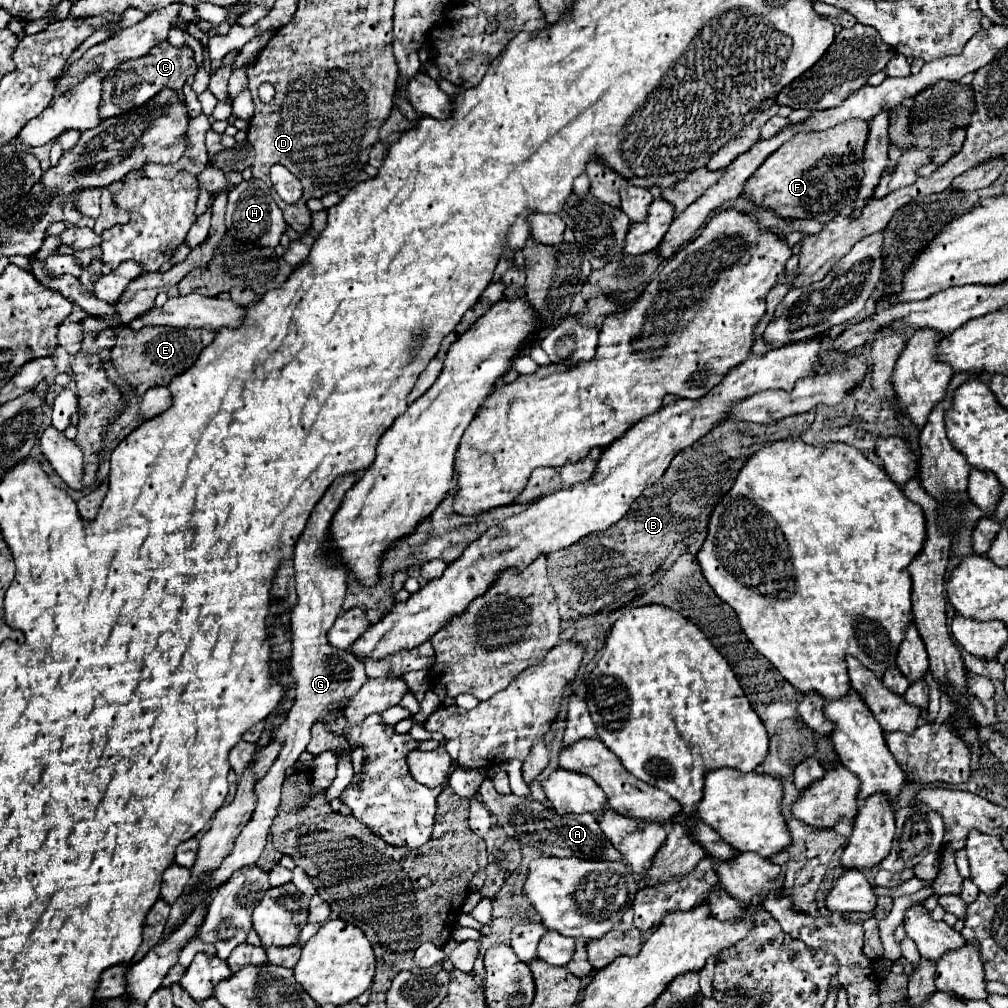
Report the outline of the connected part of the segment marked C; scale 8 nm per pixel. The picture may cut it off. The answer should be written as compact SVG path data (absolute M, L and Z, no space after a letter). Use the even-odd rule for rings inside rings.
M160 42L156 44L146 56L138 58L138 60L130 60L124 62L122 66L114 68L114 72L110 72L110 76L106 76L104 80L104 88L102 88L102 102L100 102L100 118L112 118L112 116L120 116L126 114L134 108L140 108L140 104L150 102L158 92L162 92L162 88L170 88L174 92L178 92L178 98L182 100L182 86L186 82L188 76L196 74L196 62L194 62L194 52L184 46L184 48L176 48L168 42Z

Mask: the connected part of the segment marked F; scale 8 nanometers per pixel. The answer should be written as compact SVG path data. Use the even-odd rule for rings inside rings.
M848 120L826 132L798 132L748 178L744 196L780 218L810 218L826 224L856 200L864 172L862 152L866 138L868 122L864 120Z

